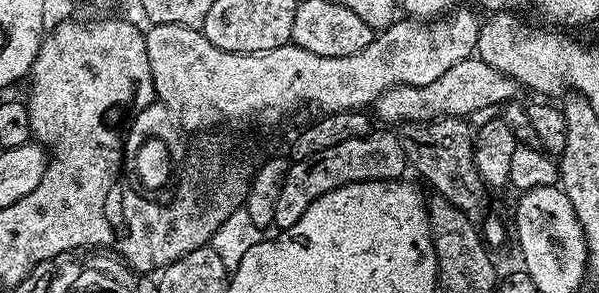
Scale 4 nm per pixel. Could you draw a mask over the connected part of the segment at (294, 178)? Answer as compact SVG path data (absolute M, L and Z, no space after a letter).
M371 129L364 137L352 137L352 141L343 141L341 145L332 145L324 149L324 153L316 153L307 159L294 159L288 173L284 177L284 185L280 189L280 197L276 197L276 217L274 227L278 231L287 231L304 217L308 205L316 201L316 197L324 197L324 193L332 193L332 189L340 189L344 185L363 183L364 181L388 181L401 179L408 171L406 154L401 138L394 135L393 130Z

